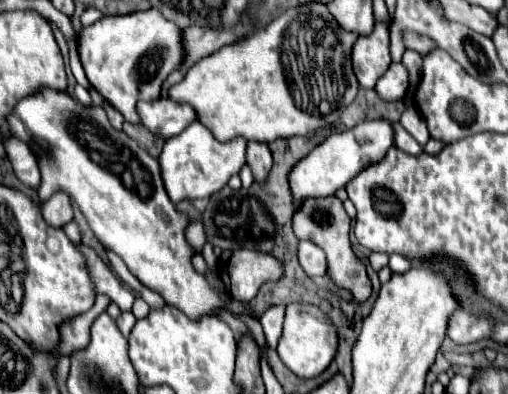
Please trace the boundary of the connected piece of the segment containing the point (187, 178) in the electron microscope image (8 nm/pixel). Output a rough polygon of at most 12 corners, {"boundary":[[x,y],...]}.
{"boundary":[[200,121],[166,139],[170,201],[220,191],[246,163],[246,139],[220,143]]}

